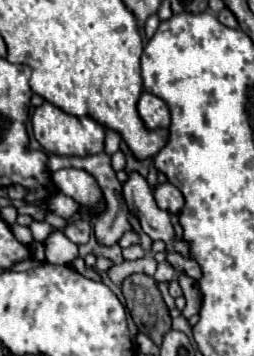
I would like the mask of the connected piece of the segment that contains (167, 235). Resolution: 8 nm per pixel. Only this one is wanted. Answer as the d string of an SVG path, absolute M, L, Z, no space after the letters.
M128 172L128 180L124 182L124 200L132 216L140 220L140 228L152 240L162 240L168 252L178 252L184 258L192 258L190 242L174 236L174 226L170 222L170 214L160 210L154 202L152 190L144 176L138 172Z

